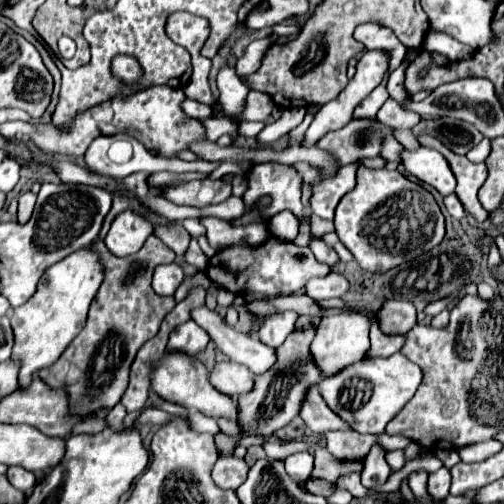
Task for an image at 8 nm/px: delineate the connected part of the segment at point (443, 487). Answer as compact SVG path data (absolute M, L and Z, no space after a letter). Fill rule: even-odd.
M445 466L428 476L427 489L435 499L447 497L449 495L449 485L451 485L451 475L449 469Z

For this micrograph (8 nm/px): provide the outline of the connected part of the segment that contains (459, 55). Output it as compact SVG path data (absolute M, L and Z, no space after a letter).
M429 31L429 35L423 41L423 49L425 51L435 51L441 53L445 57L449 57L449 61L463 61L463 59L471 59L471 55L475 53L475 49L455 41L449 35L443 35L439 31Z

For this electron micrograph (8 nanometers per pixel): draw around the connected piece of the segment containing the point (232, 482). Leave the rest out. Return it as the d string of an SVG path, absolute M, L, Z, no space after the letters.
M221 455L213 467L213 481L221 489L237 489L247 479L249 465L235 455Z

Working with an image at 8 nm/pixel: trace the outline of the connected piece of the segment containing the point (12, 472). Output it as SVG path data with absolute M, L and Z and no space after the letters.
M9 467L7 477L11 479L11 485L13 485L15 489L23 491L23 493L31 493L33 487L35 487L35 483L37 483L35 475L33 475L31 471L23 469L23 467Z

